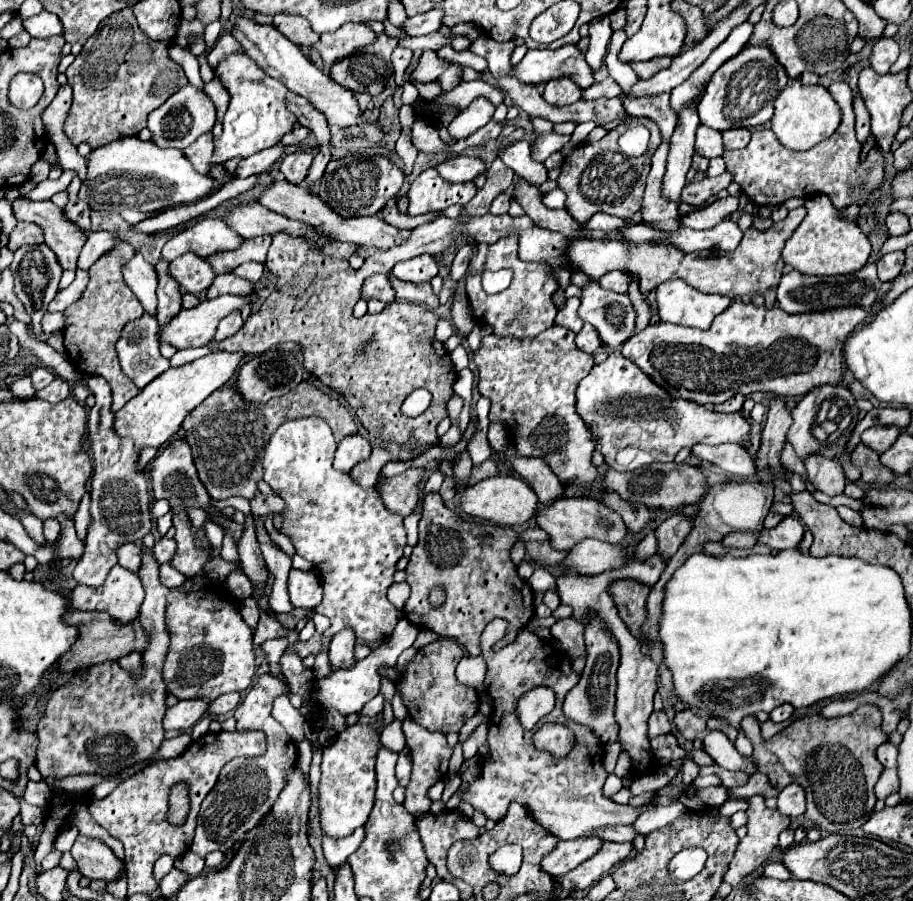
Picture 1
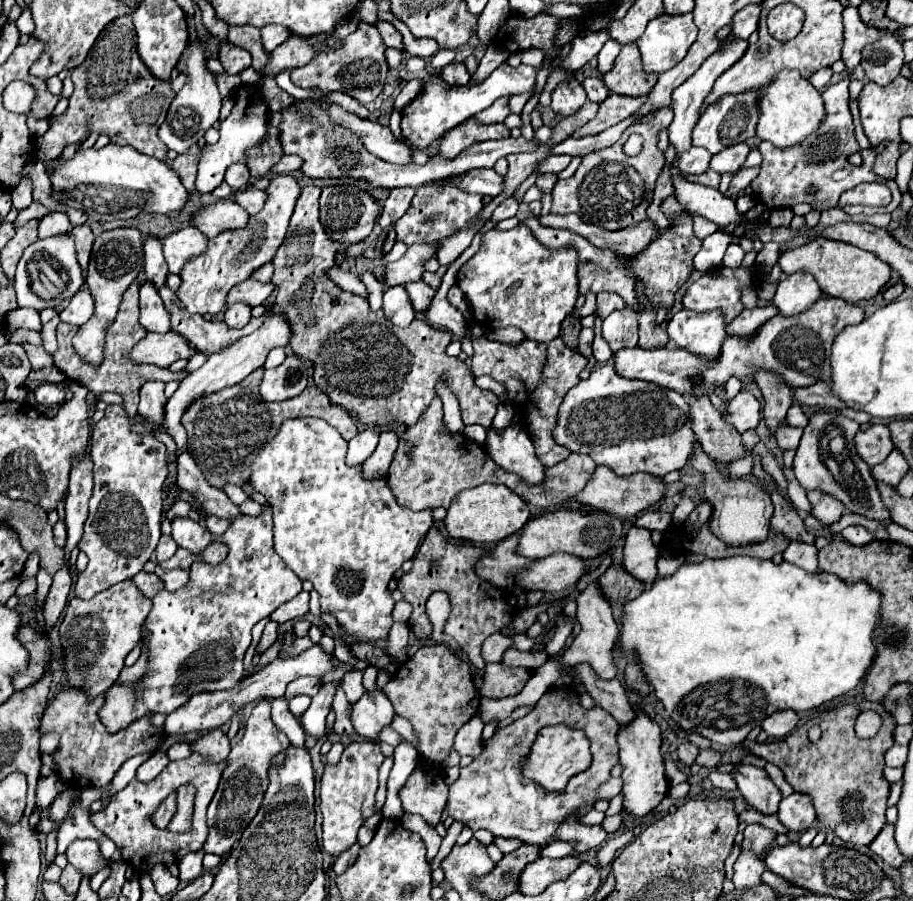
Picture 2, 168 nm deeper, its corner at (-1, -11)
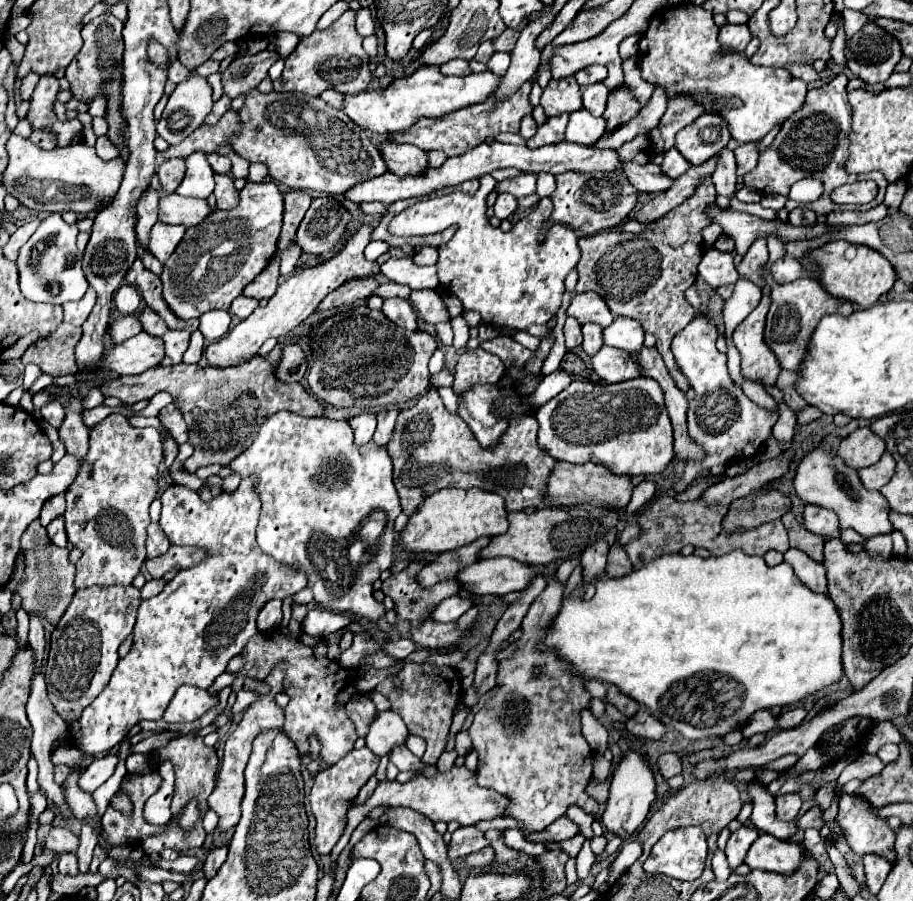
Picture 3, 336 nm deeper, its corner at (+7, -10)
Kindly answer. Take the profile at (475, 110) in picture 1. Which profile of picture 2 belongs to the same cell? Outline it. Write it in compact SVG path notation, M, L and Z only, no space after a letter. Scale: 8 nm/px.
M503 96L503 98L495 100L489 108L479 112L475 118L481 124L495 124L495 122L503 122L509 114L511 114L511 110L509 110L509 96Z

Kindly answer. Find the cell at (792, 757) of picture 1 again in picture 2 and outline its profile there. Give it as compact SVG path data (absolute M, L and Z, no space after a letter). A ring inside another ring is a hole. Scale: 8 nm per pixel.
M863 700L819 714L805 726L795 728L783 740L771 740L767 744L745 740L745 746L749 746L755 756L761 756L763 760L779 766L785 774L785 780L795 788L795 792L813 798L817 818L825 826L829 826L835 832L835 836L839 836L847 844L869 846L887 824L885 810L889 798L889 782L883 778L883 756L893 746L891 734L895 726L897 724L893 716L889 716L889 712L885 712L885 708L879 702ZM865 710L875 710L883 720L879 732L867 740L857 738L853 728L857 714ZM815 724L821 728L823 734L819 742L813 744L807 738L807 732Z

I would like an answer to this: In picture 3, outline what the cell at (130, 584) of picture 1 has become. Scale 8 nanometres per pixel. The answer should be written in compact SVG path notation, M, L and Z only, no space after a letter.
M109 585L79 589L51 633L45 681L55 711L67 721L81 717L81 711L107 687L117 667L119 645L131 635L141 605L141 591L135 585Z

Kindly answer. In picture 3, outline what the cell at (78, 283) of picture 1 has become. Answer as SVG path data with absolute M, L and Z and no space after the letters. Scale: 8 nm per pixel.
M87 289L87 293L73 303L63 303L63 311L65 311L65 321L73 323L73 325L83 325L83 321L89 317L91 309L95 305L95 291Z

